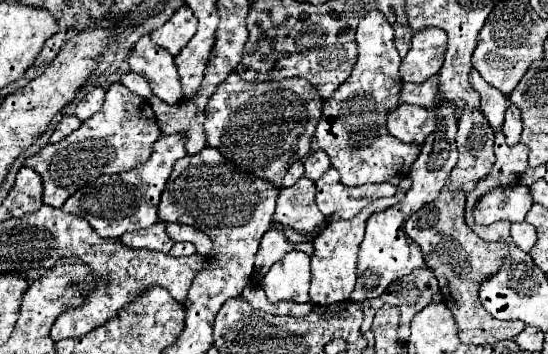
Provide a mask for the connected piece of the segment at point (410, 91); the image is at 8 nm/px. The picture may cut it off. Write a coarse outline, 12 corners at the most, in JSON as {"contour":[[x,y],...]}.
{"contour":[[439,77],[403,83],[399,103],[435,105]]}

